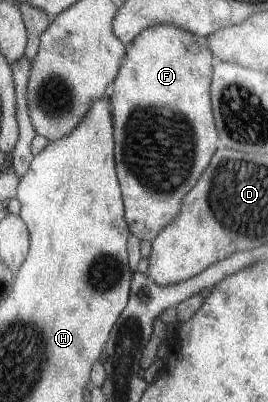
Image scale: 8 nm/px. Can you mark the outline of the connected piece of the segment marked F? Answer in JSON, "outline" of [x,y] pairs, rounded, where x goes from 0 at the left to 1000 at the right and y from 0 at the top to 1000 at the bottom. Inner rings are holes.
{"outline":[[[638,60],[560,62],[556,70],[526,75],[526,82],[489,100],[448,154],[433,192],[410,209],[407,269],[414,269],[414,303],[422,303],[425,415],[463,512],[463,545],[485,582],[504,587],[511,597],[563,602],[586,587],[586,580],[653,542],[653,532],[675,517],[683,488],[720,468],[743,433],[765,423],[787,383],[802,378],[810,333],[802,333],[802,313],[795,313],[795,294],[787,294],[787,264],[780,264],[780,194],[787,194],[795,179],[787,149],[795,149],[795,137],[772,119],[765,95],[735,92],[713,80],[675,75],[675,70],[653,70]]]}

